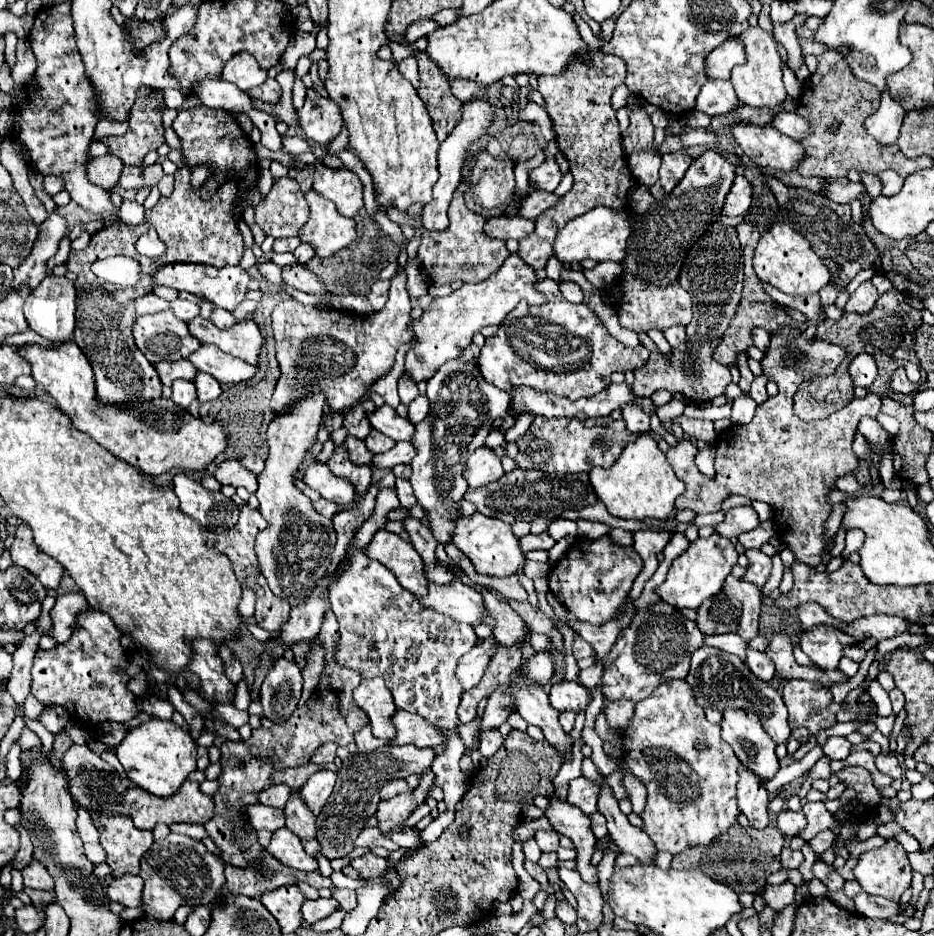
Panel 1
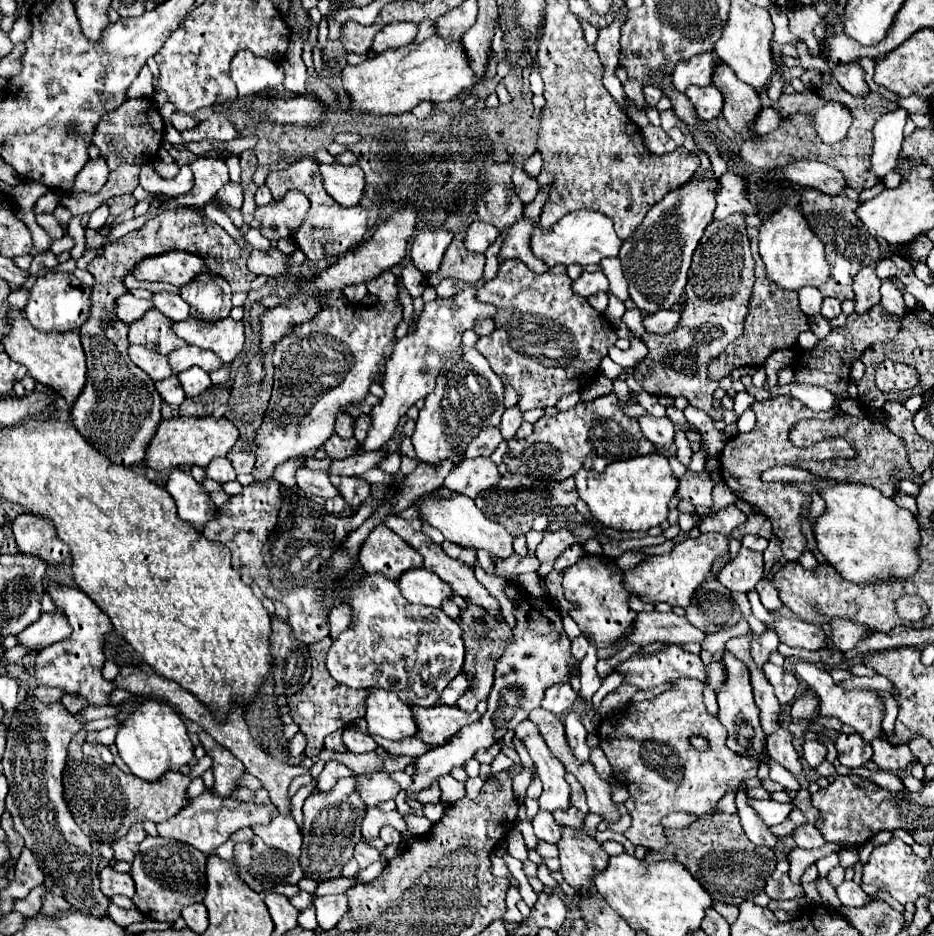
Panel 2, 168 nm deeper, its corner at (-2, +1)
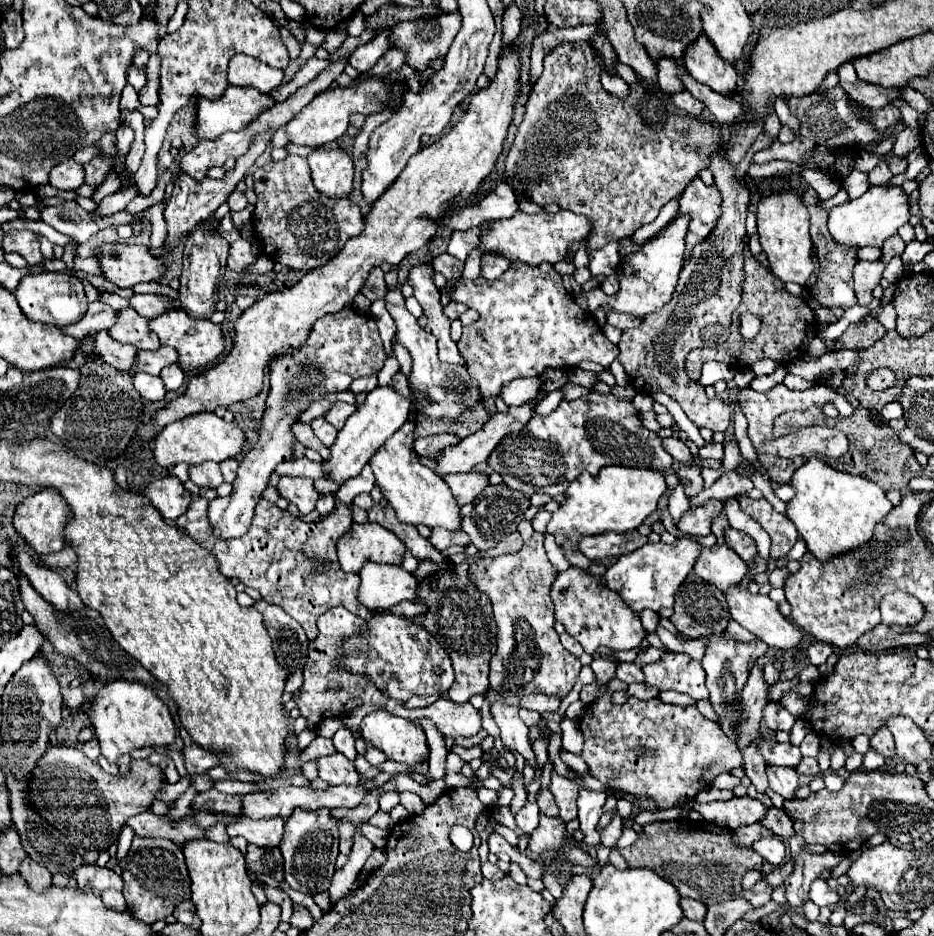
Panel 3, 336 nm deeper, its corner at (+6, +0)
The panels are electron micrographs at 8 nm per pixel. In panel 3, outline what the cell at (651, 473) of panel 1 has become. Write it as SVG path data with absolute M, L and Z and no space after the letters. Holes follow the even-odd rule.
M604 467L594 477L590 473L582 473L574 479L566 489L566 501L560 503L556 511L552 511L552 519L546 525L546 533L554 535L556 545L564 551L564 557L572 567L586 569L592 565L584 555L576 555L576 543L584 535L602 535L608 531L626 533L634 531L642 525L642 521L656 511L660 497L666 491L664 475L652 469L632 469L632 467Z

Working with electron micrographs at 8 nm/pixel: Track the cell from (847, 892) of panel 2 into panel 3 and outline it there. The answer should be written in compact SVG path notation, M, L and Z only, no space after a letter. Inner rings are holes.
M816 879L816 881L812 883L812 887L810 887L810 899L812 899L818 907L828 907L828 905L834 905L834 903L840 901L838 893L832 891L832 889L826 885L826 881L822 881L822 879Z

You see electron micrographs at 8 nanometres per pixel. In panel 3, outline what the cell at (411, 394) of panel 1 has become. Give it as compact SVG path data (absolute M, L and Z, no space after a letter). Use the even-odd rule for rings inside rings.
M406 421L370 459L376 483L382 487L388 503L394 507L400 521L410 525L446 527L450 531L460 529L460 507L452 497L448 485L430 467L424 467L414 453L414 423Z

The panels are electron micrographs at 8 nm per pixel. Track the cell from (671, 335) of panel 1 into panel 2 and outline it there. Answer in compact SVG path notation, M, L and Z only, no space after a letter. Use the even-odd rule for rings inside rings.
M660 310L656 314L644 316L644 326L648 332L656 334L668 334L676 330L676 324L680 322L680 314L676 310Z

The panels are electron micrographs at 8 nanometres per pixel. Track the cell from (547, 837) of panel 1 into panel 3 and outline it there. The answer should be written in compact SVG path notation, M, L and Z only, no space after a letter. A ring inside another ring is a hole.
M526 803L516 815L516 827L520 827L524 833L534 833L534 829L538 827L538 805L536 803Z

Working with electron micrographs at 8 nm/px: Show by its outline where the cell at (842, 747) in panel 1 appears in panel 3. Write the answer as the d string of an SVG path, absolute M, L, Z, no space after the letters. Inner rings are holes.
M760 741L760 753L766 761L766 765L778 765L778 767L792 767L798 765L802 759L802 753L798 747L790 743L778 743L778 741Z

